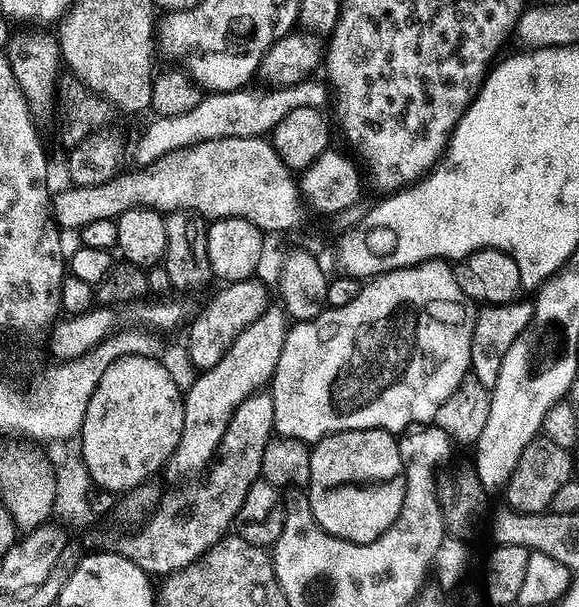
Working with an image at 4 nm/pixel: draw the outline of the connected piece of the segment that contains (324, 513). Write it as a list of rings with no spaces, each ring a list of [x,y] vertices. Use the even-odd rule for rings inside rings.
[[[382,428],[331,432],[310,448],[310,512],[315,524],[336,538],[357,544],[380,538],[396,522],[405,489],[395,433]]]

